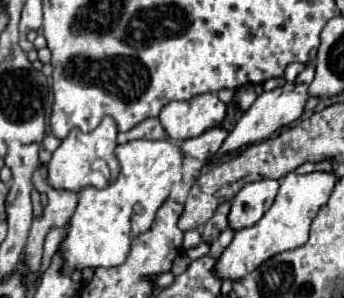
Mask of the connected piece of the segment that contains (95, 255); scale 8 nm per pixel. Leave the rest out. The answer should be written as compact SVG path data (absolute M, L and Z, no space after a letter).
M160 139L160 141L128 141L124 145L116 147L116 157L120 161L120 175L118 179L108 185L106 189L94 189L94 187L86 187L84 191L78 193L78 207L70 219L70 227L66 227L66 239L60 247L60 251L64 251L64 271L72 271L72 269L84 269L84 267L114 267L124 263L124 259L128 257L130 245L132 245L132 237L136 237L138 233L148 231L148 227L152 225L152 219L156 215L156 211L160 209L160 205L168 199L170 187L172 183L180 181L180 169L182 169L182 151L178 145L172 145L168 139Z

